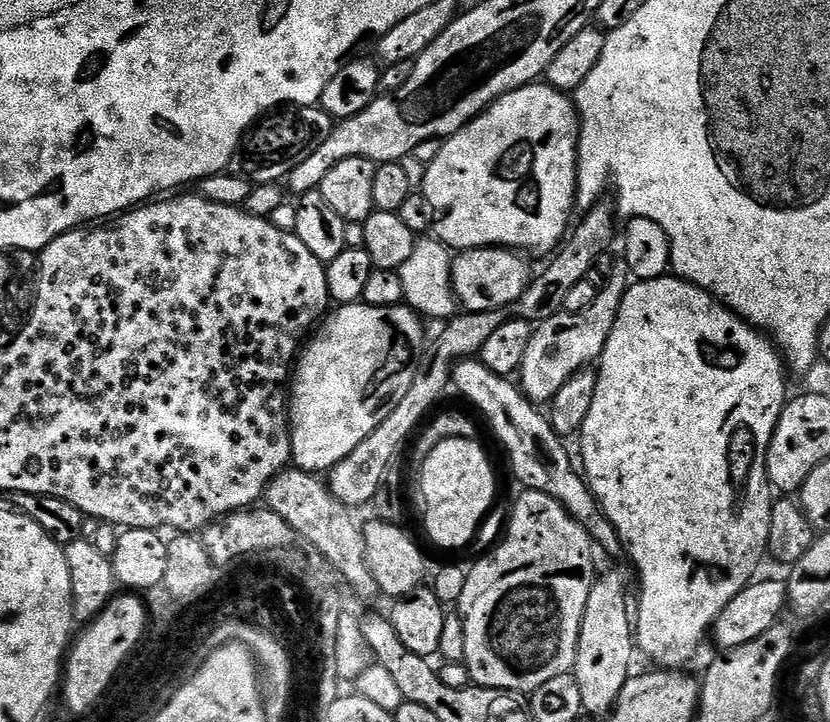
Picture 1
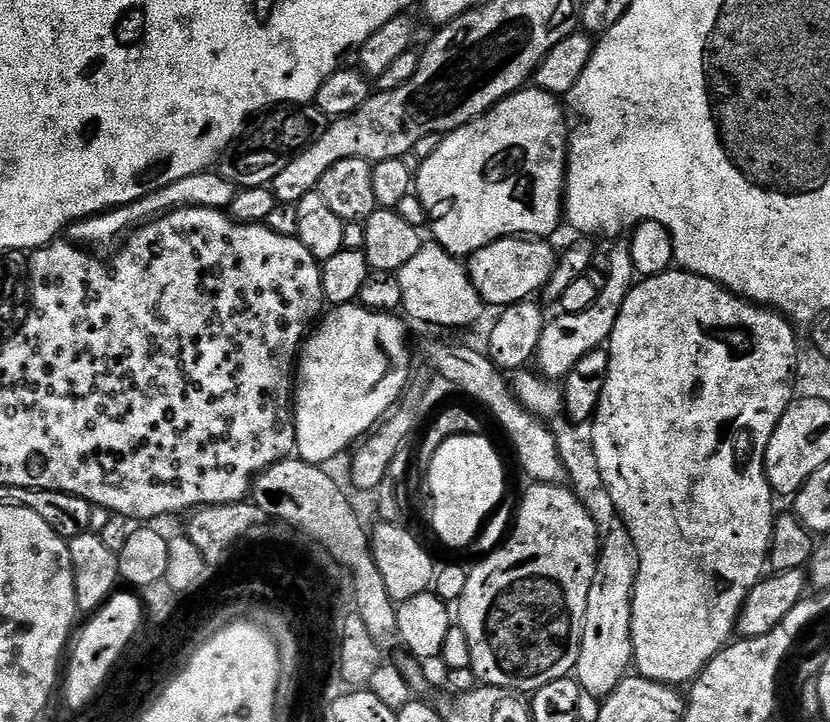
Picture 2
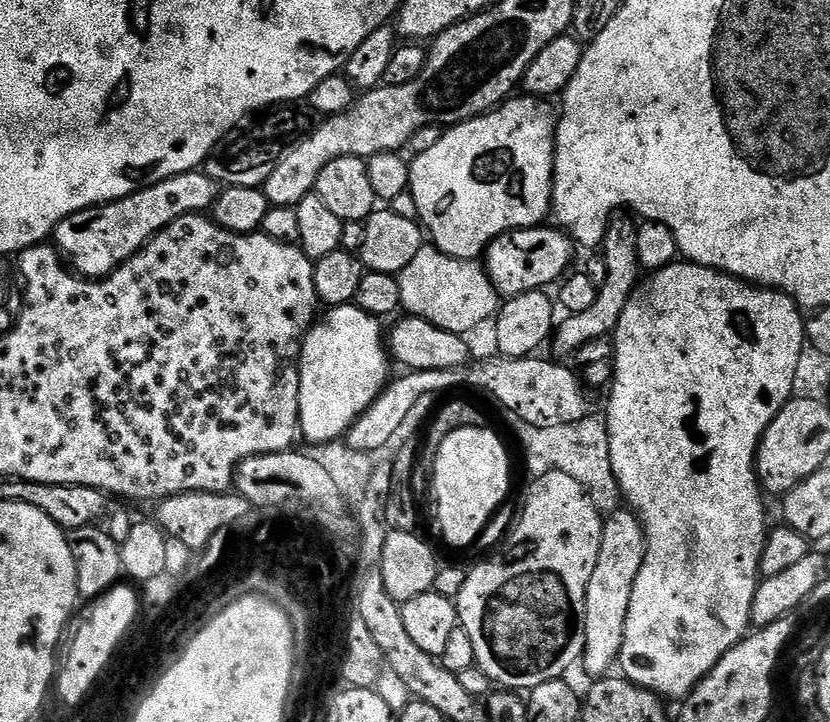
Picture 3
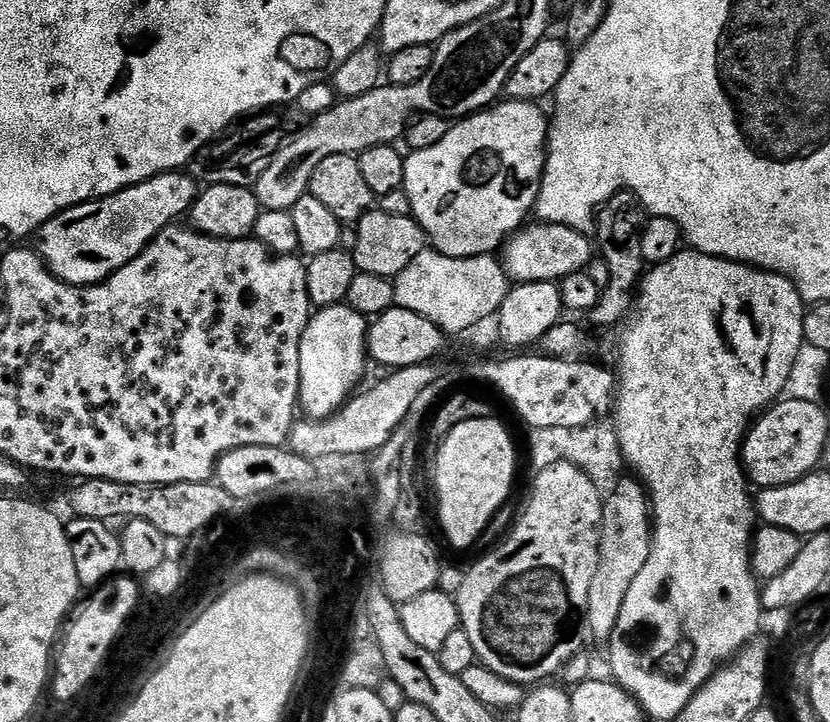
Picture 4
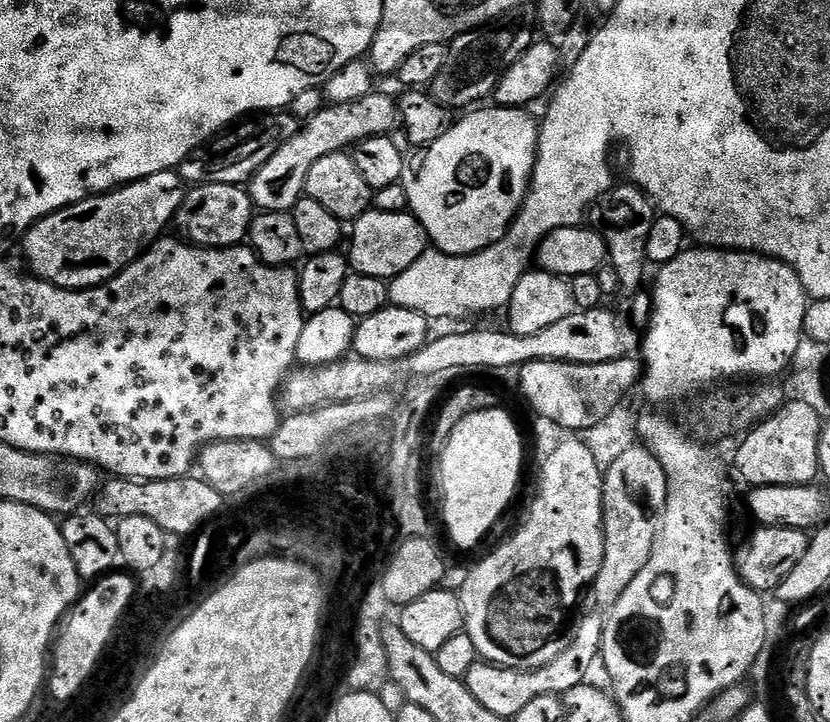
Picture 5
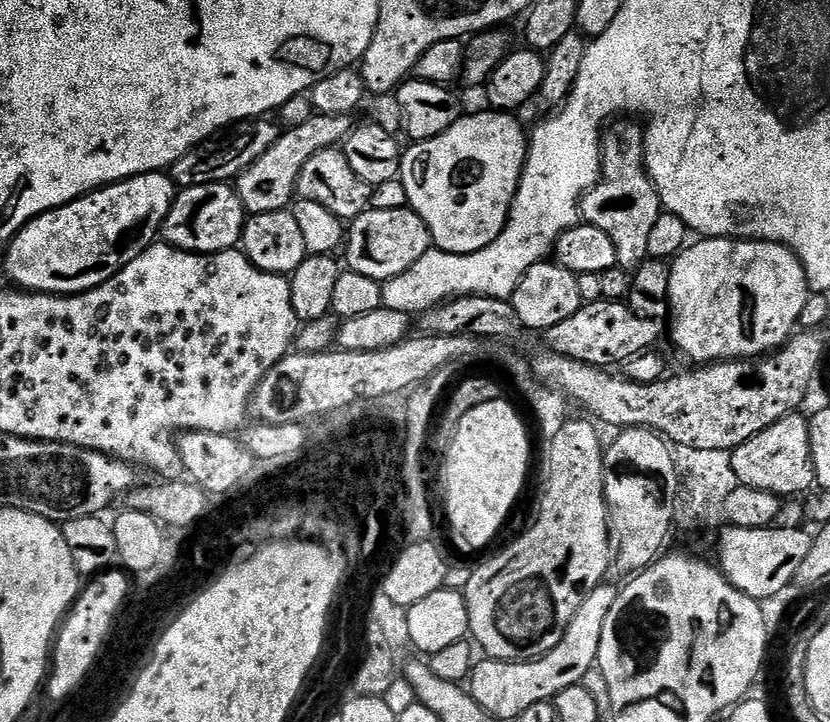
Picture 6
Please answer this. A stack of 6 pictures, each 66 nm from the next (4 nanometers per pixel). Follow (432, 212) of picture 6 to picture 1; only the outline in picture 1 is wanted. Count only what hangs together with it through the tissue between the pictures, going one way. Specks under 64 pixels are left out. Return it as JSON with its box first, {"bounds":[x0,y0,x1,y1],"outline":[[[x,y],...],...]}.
{"bounds":[422,82,580,254],"outline":[[[546,82],[528,84],[524,88],[514,90],[510,94],[495,100],[481,116],[475,116],[462,131],[447,137],[441,143],[436,157],[423,169],[424,185],[422,185],[422,191],[430,202],[430,206],[434,206],[436,211],[436,223],[434,225],[435,239],[452,250],[463,250],[466,248],[511,248],[519,250],[524,254],[548,251],[548,253],[551,253],[565,239],[566,233],[570,228],[568,219],[572,216],[572,208],[575,209],[577,207],[576,169],[578,165],[576,163],[576,151],[578,150],[579,137],[580,118],[575,103],[565,93],[559,92],[557,88],[552,88]]]}

